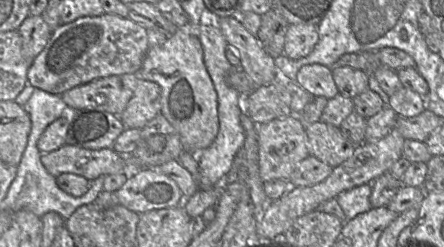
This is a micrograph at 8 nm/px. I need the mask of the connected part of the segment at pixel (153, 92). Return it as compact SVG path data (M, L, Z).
M138 78L134 94L119 116L125 129L142 129L160 113L160 86L155 82Z

